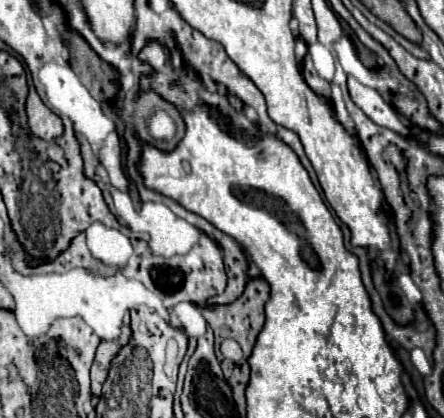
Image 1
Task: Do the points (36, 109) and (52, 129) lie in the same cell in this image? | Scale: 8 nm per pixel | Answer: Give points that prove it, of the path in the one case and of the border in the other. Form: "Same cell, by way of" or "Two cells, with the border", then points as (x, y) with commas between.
Same cell, by way of (48, 118)

